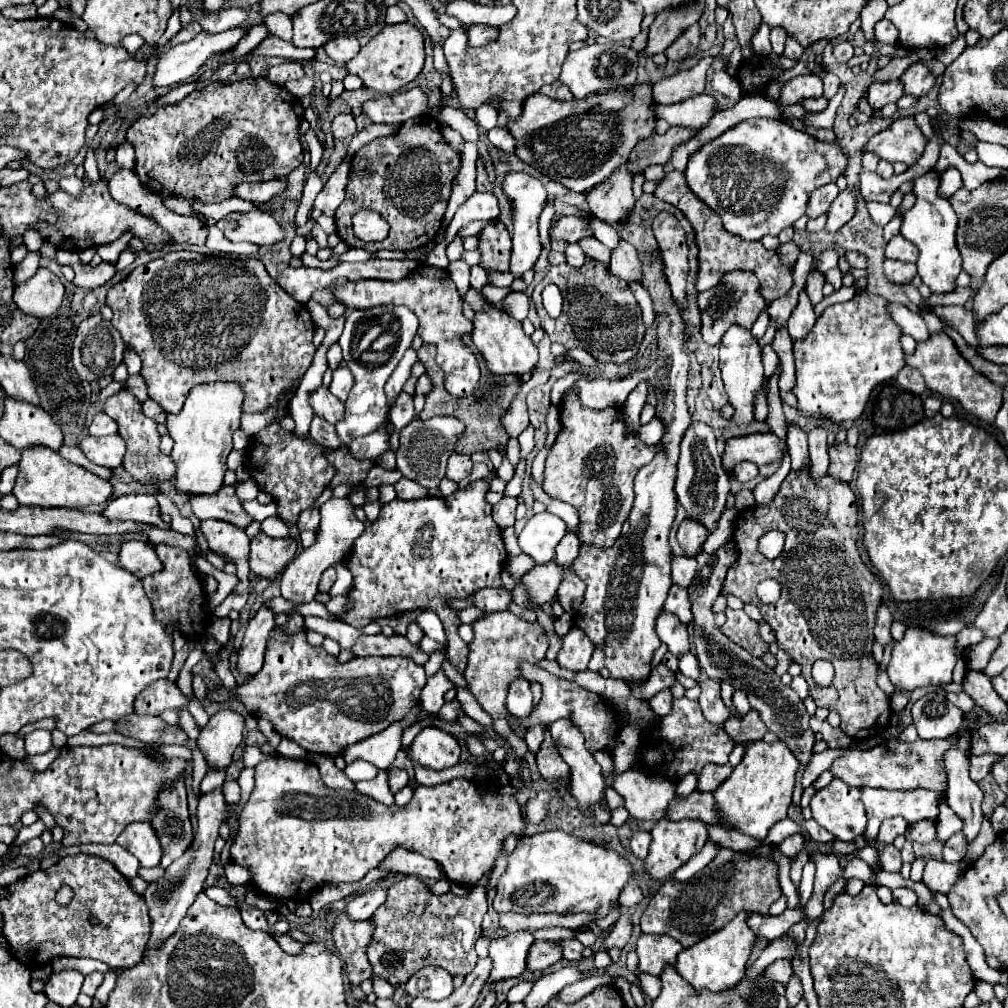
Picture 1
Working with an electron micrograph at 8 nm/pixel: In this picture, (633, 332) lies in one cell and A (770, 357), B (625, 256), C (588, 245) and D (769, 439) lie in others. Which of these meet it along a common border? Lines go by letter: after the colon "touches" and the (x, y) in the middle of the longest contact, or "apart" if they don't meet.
A: apart
B: touches (616, 275)
C: touches (598, 260)
D: apart

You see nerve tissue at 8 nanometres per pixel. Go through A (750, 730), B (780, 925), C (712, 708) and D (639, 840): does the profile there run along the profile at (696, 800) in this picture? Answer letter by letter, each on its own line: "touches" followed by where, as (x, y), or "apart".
A: apart
B: apart
C: apart
D: apart

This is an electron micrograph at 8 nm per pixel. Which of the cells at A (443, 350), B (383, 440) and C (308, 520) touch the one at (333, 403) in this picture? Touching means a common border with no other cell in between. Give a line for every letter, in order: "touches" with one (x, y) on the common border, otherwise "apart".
A: apart
B: apart
C: apart

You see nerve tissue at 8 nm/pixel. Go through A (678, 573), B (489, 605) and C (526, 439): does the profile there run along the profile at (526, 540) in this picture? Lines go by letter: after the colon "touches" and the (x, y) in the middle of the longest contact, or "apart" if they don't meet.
A: apart
B: apart
C: apart

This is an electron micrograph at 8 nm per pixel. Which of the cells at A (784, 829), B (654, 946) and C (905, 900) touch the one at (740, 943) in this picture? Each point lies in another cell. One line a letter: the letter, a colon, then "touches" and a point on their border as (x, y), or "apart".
A: apart
B: touches (677, 956)
C: apart

